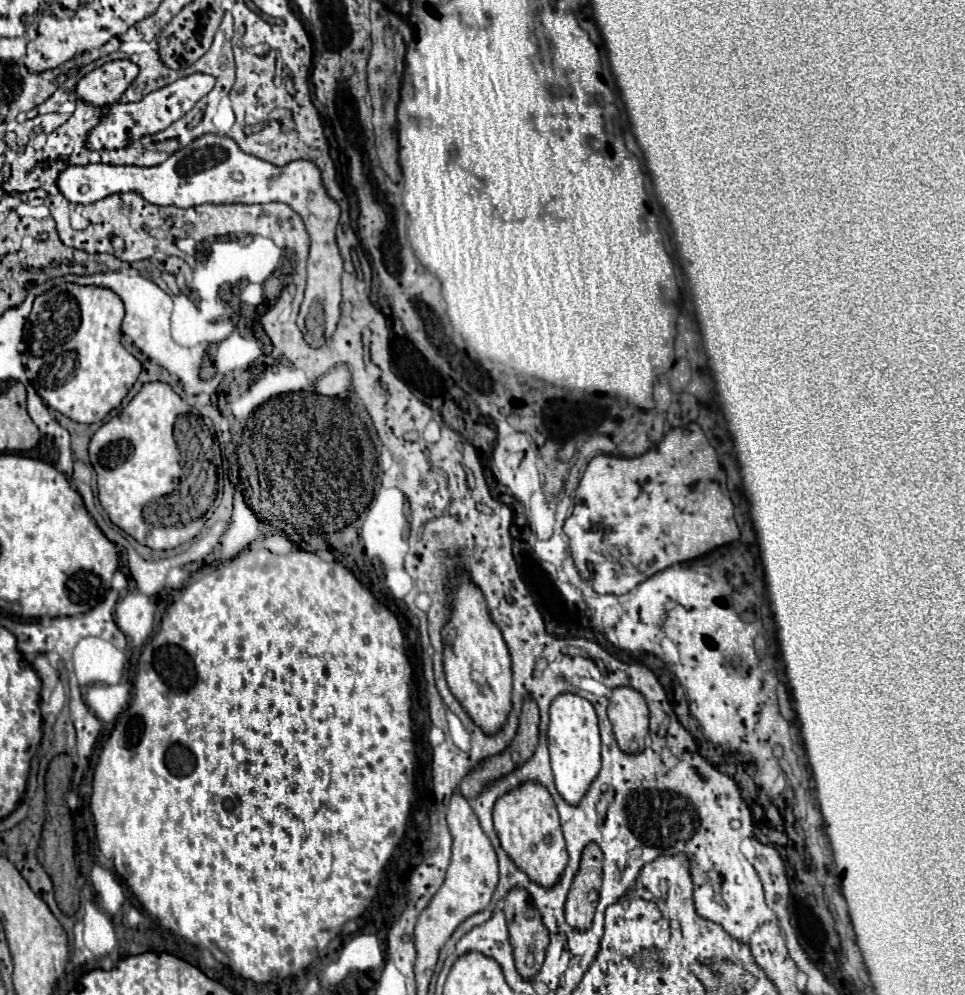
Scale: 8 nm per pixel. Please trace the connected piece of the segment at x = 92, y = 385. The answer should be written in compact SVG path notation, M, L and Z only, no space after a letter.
M57 283L33 301L25 325L27 369L43 401L79 423L97 423L115 409L137 381L141 363L121 343L125 305L111 289Z

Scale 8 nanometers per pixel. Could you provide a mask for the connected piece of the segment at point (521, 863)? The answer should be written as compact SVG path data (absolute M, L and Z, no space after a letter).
M525 781L511 793L499 797L493 809L493 819L501 847L515 861L515 865L521 867L533 881L545 887L553 885L567 865L567 851L559 813L555 809L555 801L551 801L551 793L547 793L547 787Z

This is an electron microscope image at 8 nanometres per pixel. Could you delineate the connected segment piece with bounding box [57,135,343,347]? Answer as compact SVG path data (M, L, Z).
M203 135L189 143L187 147L175 151L167 161L155 167L137 165L71 165L59 173L57 181L61 193L71 203L89 205L105 199L113 193L139 193L145 201L153 205L173 205L173 207L193 207L193 205L231 205L231 203L273 203L281 201L289 205L305 223L311 237L311 251L307 261L307 287L297 325L305 341L313 347L321 347L329 341L331 333L339 321L341 303L341 275L343 257L337 247L335 229L339 223L339 205L329 197L321 171L313 161L297 159L283 167L263 161L255 155L243 153L239 145L227 135Z

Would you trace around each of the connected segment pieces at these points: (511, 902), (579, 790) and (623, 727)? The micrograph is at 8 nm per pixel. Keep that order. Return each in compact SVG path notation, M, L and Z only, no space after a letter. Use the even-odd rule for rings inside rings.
M513 887L507 897L505 897L505 905L503 911L507 915L507 925L509 925L509 935L511 935L511 943L513 943L513 955L515 955L515 963L517 963L517 971L525 977L525 979L533 979L533 975L541 969L543 959L545 959L545 949L549 945L549 937L547 937L547 927L543 925L543 917L539 917L539 909L535 909L527 897L525 889Z
M561 693L555 697L549 709L549 731L547 731L547 743L551 753L551 767L555 775L555 785L561 797L569 803L577 803L589 783L597 777L601 767L601 753L599 753L599 727L597 727L597 715L593 705L575 695L575 693Z
M619 687L619 689L613 689L611 691L611 697L609 697L609 707L607 707L607 715L613 723L613 733L617 737L617 743L623 751L631 751L631 739L637 739L639 741L639 749L643 749L643 739L647 737L649 733L649 707L647 707L647 701L645 697L637 691L637 689L631 689L631 687Z

